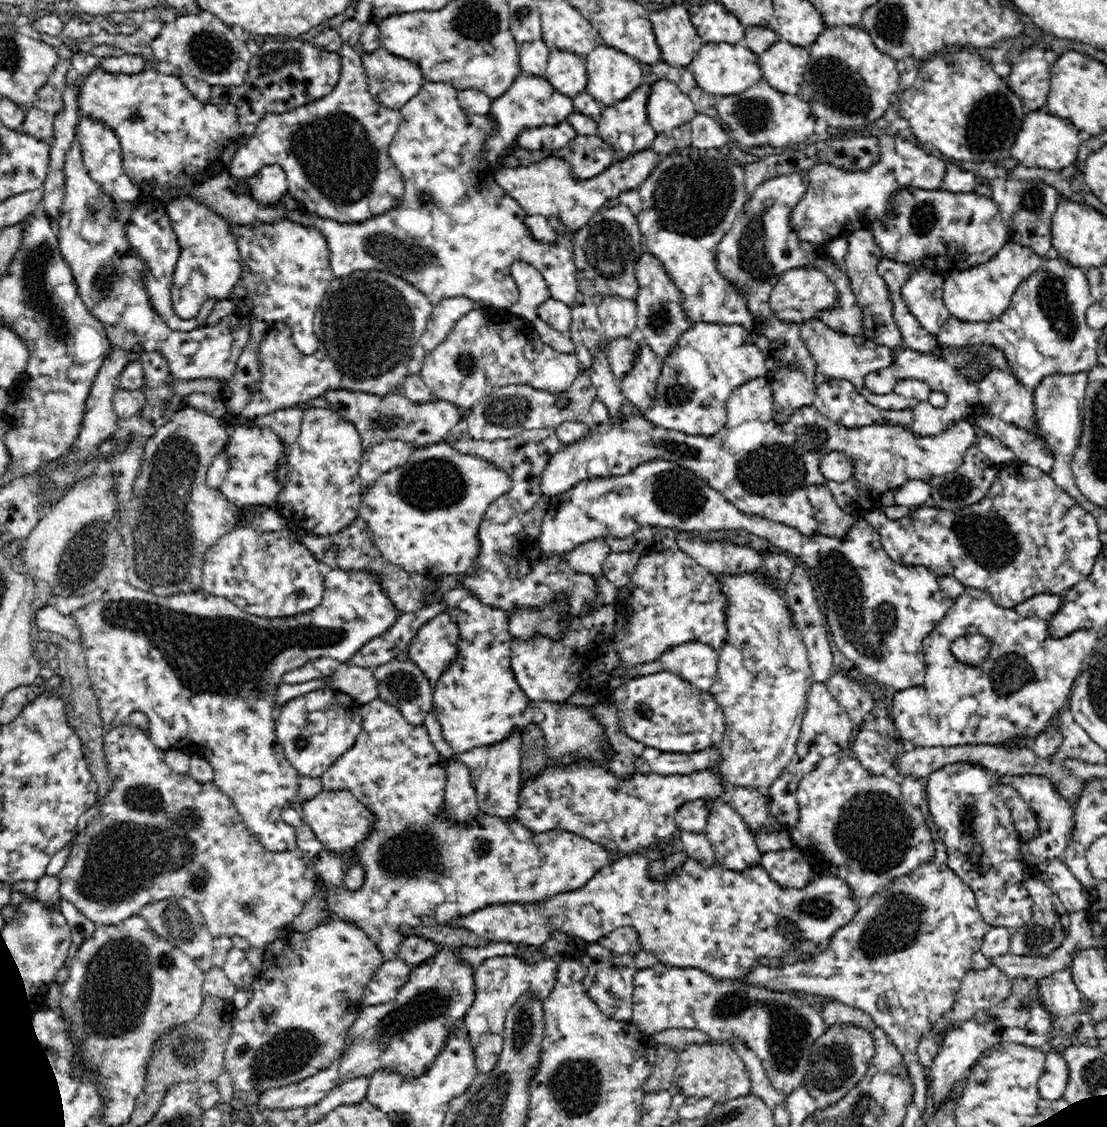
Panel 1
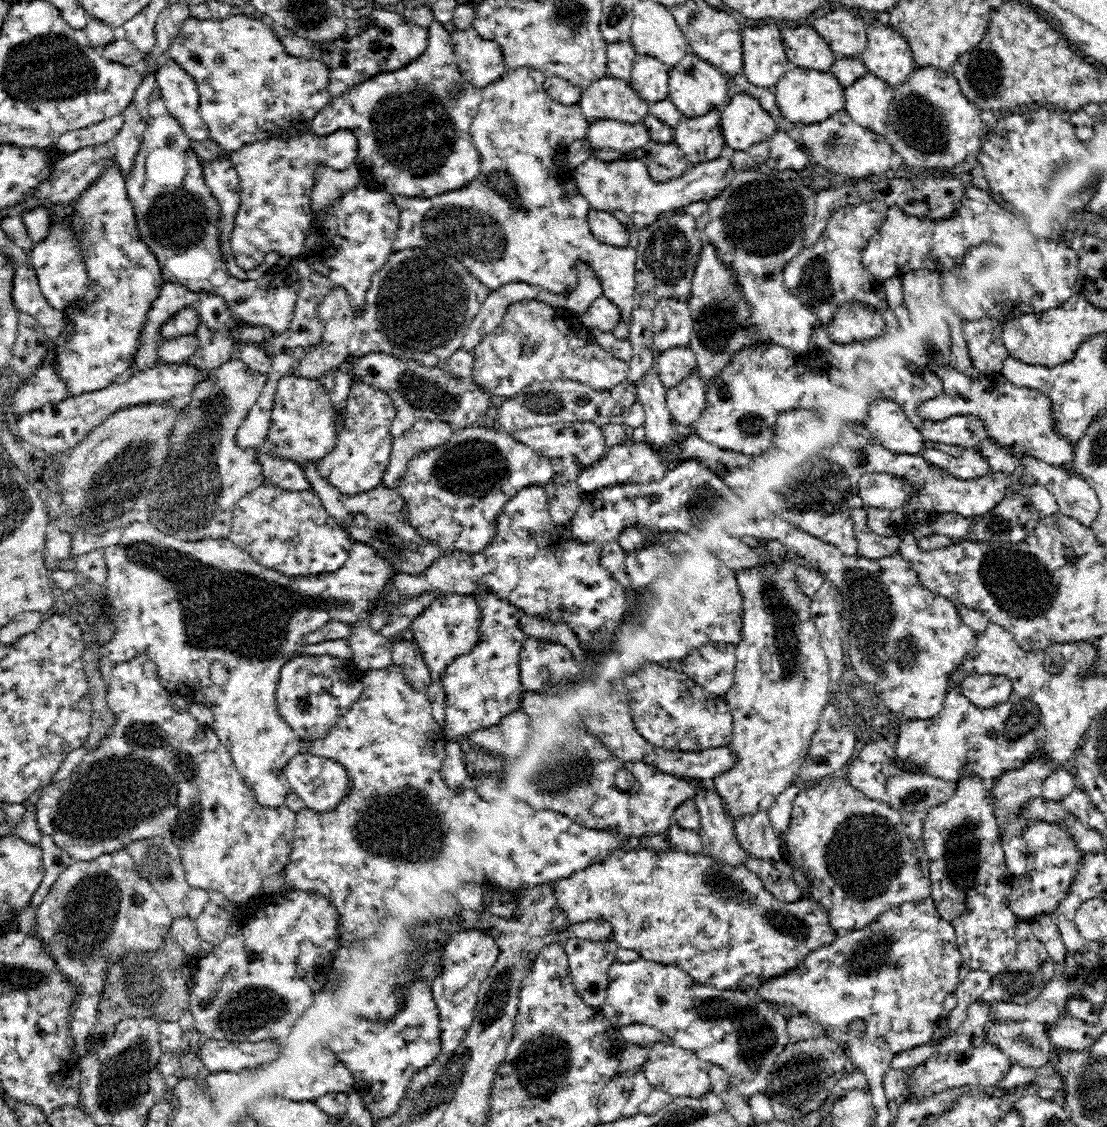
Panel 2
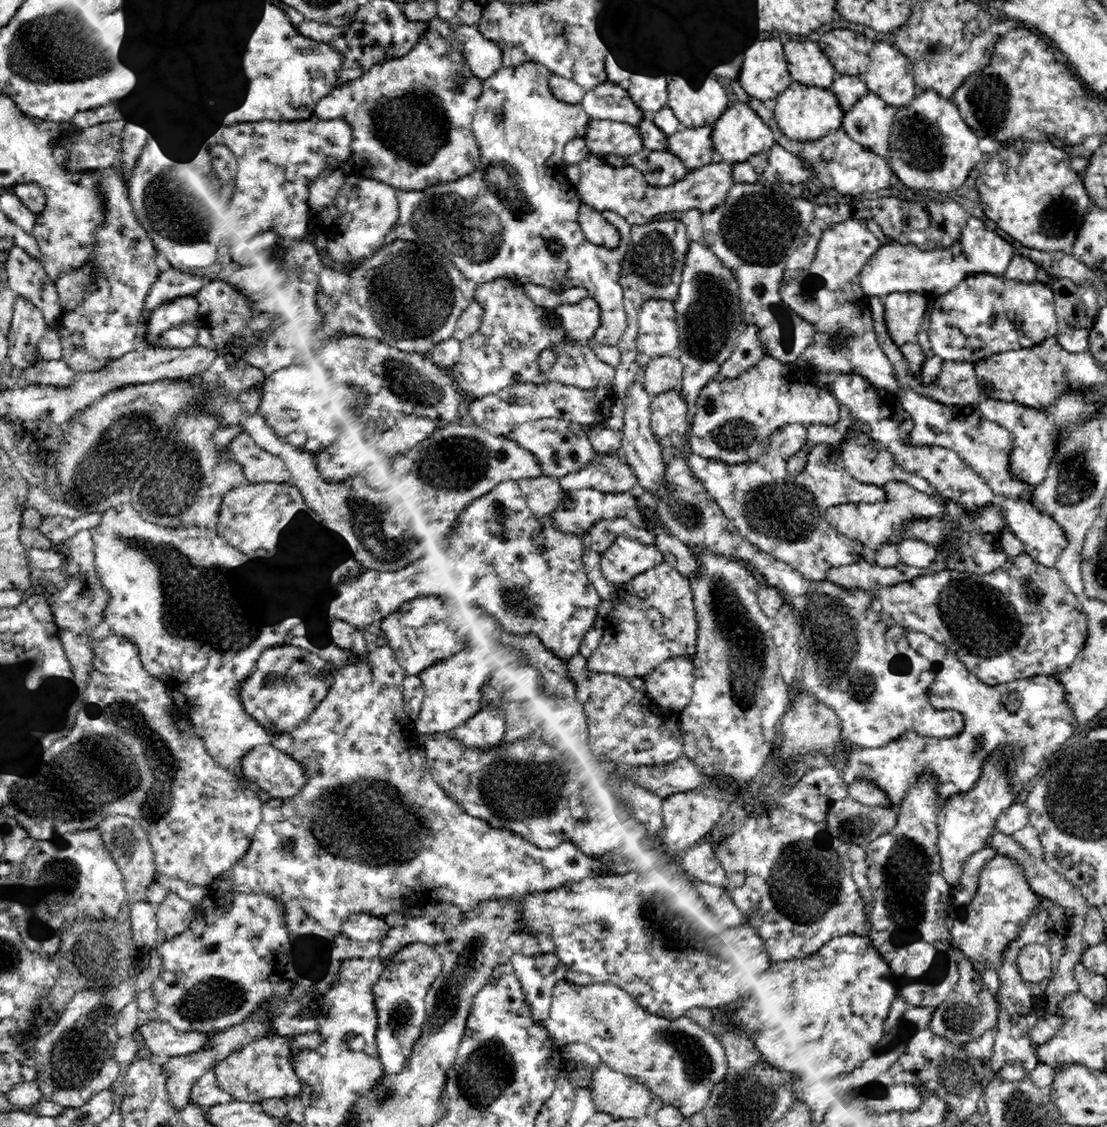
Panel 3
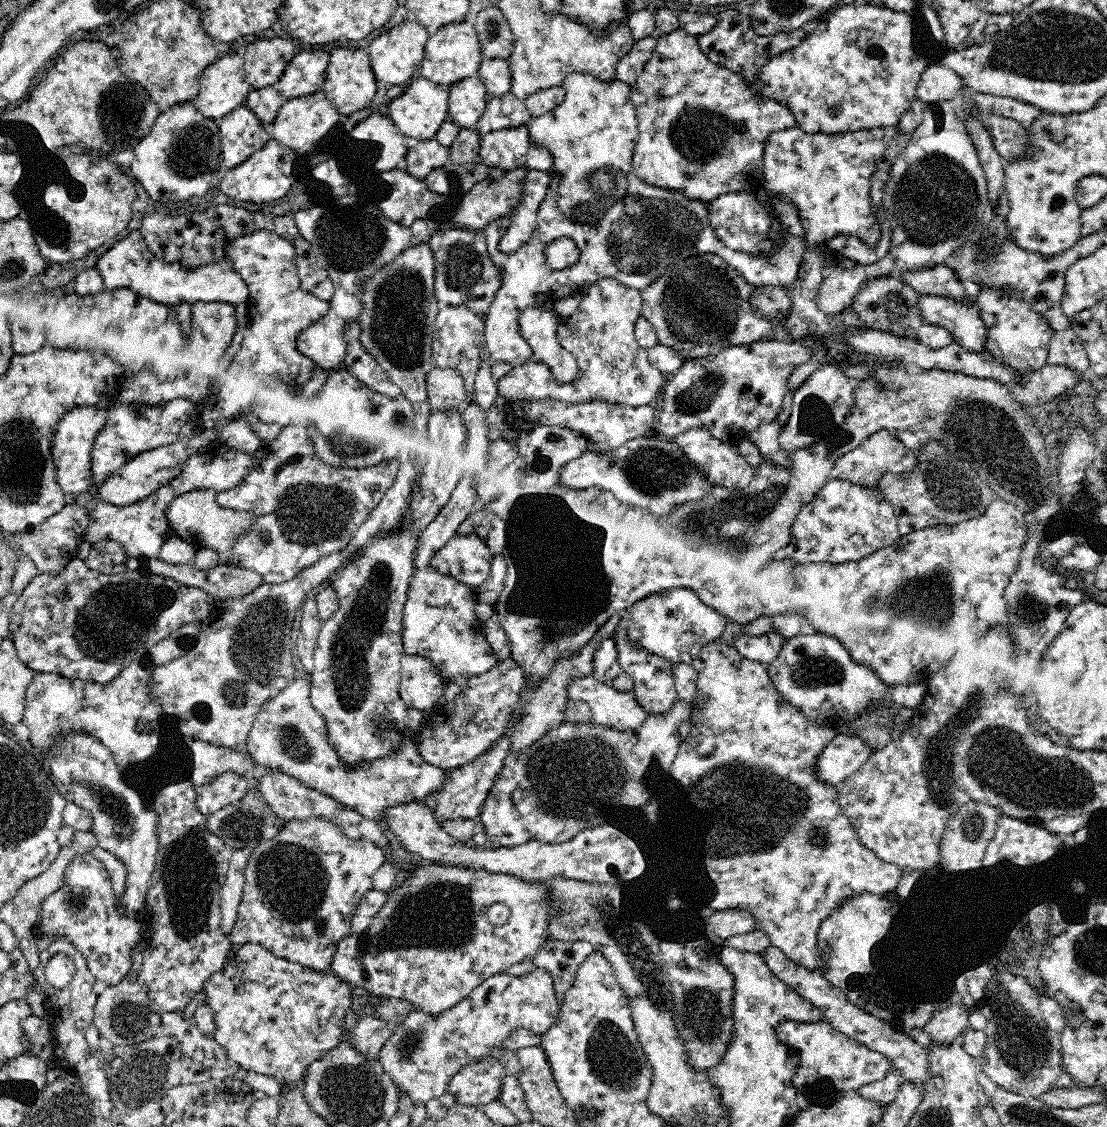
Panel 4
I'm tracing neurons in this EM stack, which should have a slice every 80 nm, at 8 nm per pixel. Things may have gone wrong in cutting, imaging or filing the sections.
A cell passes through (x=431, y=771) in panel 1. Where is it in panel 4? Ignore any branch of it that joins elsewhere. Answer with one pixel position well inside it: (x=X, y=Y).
(x=742, y=822)

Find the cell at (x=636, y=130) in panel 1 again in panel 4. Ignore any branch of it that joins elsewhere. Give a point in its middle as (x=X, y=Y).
(x=423, y=157)

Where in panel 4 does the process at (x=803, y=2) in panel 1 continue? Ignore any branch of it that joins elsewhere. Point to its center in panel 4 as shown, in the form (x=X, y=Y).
(x=222, y=89)

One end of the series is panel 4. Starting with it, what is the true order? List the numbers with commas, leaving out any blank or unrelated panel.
4, 3, 2, 1

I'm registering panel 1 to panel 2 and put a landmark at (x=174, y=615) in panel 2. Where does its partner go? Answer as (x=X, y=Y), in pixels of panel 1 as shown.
(x=162, y=672)

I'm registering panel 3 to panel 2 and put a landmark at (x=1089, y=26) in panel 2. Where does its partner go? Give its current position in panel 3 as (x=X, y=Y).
(x=1094, y=57)

